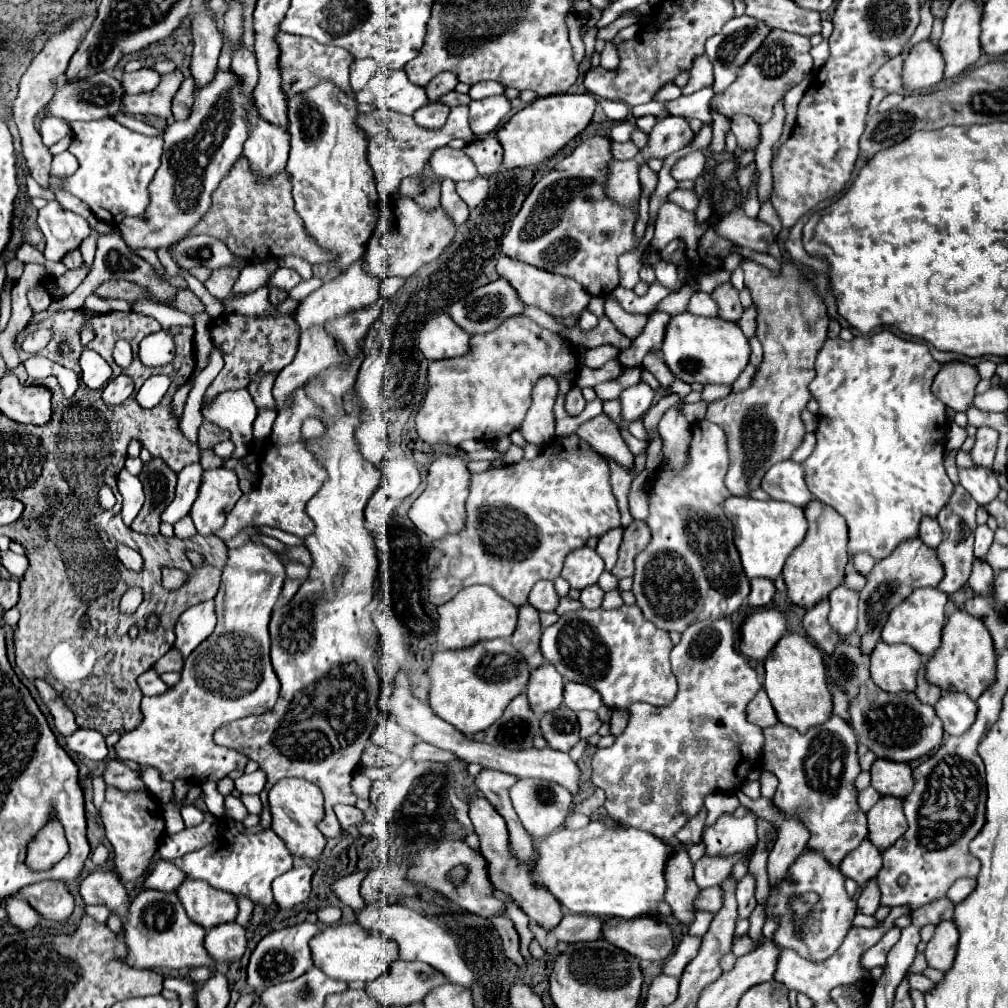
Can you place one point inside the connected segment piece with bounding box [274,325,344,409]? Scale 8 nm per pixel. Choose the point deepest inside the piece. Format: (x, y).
(318, 350)

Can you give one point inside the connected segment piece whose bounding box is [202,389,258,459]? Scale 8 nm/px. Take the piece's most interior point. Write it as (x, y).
(234, 410)

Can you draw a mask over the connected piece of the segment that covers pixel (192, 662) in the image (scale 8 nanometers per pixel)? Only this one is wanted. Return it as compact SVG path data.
M246 543L238 549L228 549L222 585L216 595L218 625L214 601L192 605L180 615L174 627L174 647L184 659L190 653L192 657L184 661L182 679L178 685L170 687L162 695L142 699L142 723L134 731L124 733L124 737L120 737L120 741L114 745L120 759L154 767L160 771L160 777L170 783L182 779L194 785L202 785L204 781L220 781L228 777L228 773L246 767L248 759L242 753L216 745L212 735L222 723L266 713L278 701L280 681L276 679L270 661L268 621L284 585L284 577L286 573L280 555L266 545Z

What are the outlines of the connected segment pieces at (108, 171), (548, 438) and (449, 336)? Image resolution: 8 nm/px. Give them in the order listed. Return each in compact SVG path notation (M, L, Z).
M112 117L100 121L74 121L76 139L70 153L78 159L78 169L70 177L50 177L50 189L64 189L84 201L94 217L110 225L120 225L124 217L138 217L148 207L148 185L160 167L162 141L130 131Z
M551 376L540 378L532 389L532 405L520 427L520 433L528 443L544 447L554 441L554 407L558 394L558 382Z
M438 313L424 323L418 341L424 357L436 361L462 357L468 353L470 335L464 333L464 329L460 329L452 317L448 317L448 313Z

